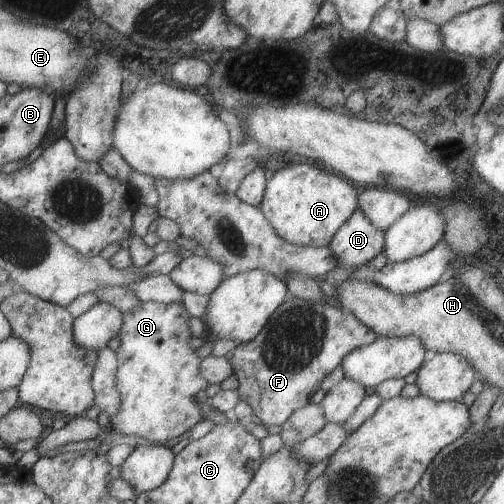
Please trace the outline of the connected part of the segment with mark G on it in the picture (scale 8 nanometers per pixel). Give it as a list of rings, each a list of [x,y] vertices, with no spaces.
[[[141,302],[123,314],[123,324],[117,338],[120,340],[117,355],[116,387],[121,397],[119,412],[111,417],[111,426],[122,435],[138,436],[158,445],[172,445],[179,437],[201,422],[202,404],[208,399],[206,389],[211,385],[201,376],[201,358],[191,348],[189,313],[178,303]]]

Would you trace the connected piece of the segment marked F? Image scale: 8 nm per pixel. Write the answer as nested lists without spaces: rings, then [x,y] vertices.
[[[292,296],[292,298],[286,300],[268,318],[264,329],[260,330],[260,333],[252,341],[240,342],[237,345],[237,348],[233,351],[234,356],[232,356],[230,362],[233,367],[233,374],[238,377],[238,381],[240,382],[240,387],[237,392],[241,394],[241,400],[243,402],[250,404],[250,407],[254,410],[255,420],[257,422],[261,422],[266,428],[270,428],[271,426],[281,426],[296,410],[299,410],[310,403],[311,397],[321,388],[321,383],[324,381],[324,378],[326,378],[326,376],[328,376],[330,372],[333,372],[338,366],[341,366],[343,359],[350,352],[353,352],[356,348],[370,345],[378,338],[379,336],[375,334],[374,330],[365,326],[353,313],[350,313],[344,308],[334,308],[334,306],[330,306],[324,301],[314,303]]]

